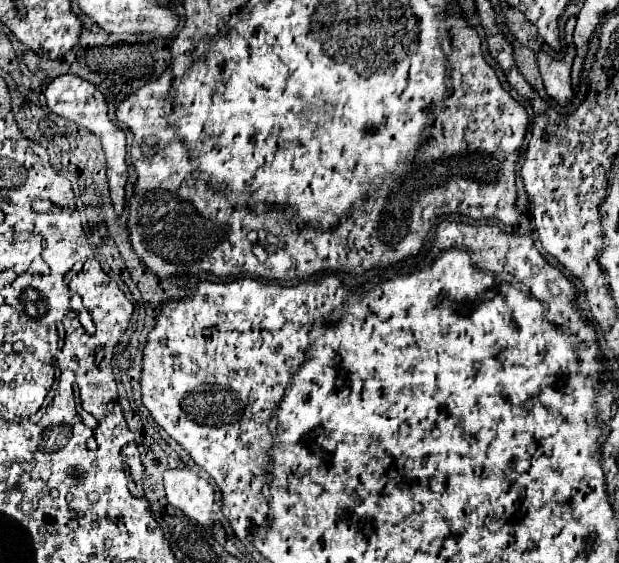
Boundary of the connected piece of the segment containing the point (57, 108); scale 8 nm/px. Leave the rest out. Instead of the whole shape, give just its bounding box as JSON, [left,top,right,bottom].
[45,75,127,215]

